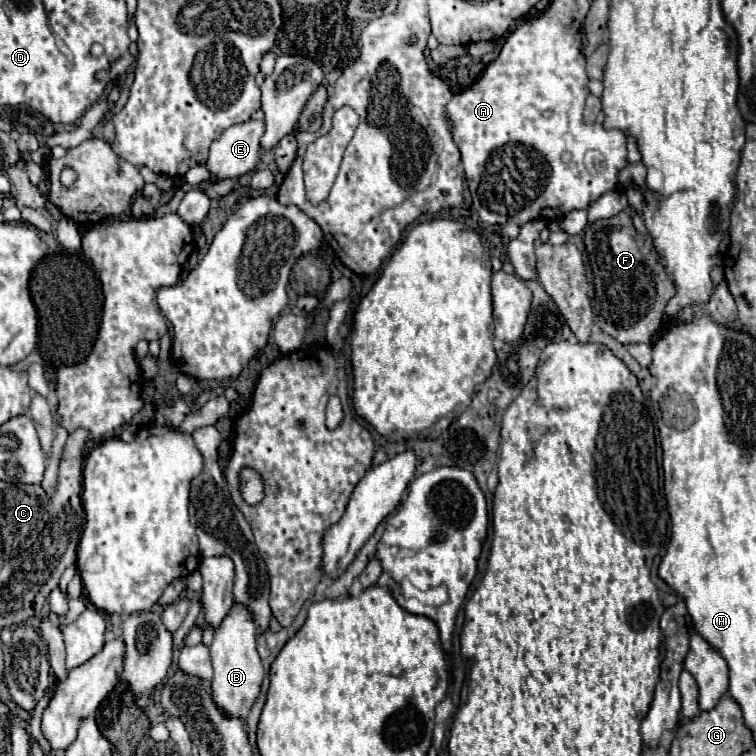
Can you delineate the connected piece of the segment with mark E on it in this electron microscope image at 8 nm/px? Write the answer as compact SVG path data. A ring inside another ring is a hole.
M247 120L243 124L231 126L225 130L225 134L221 134L217 142L213 142L207 158L207 168L221 180L251 172L263 156L263 132L263 120Z

